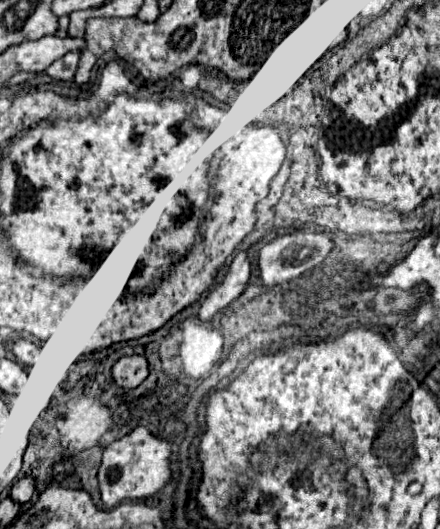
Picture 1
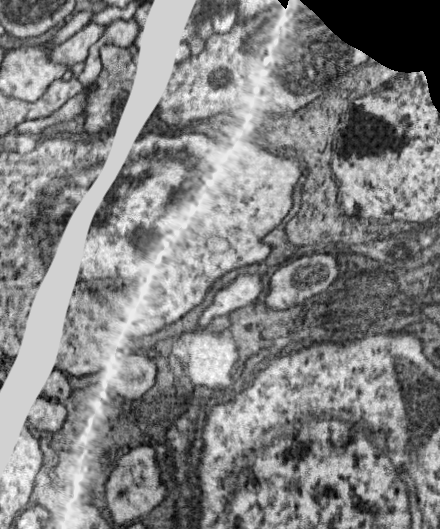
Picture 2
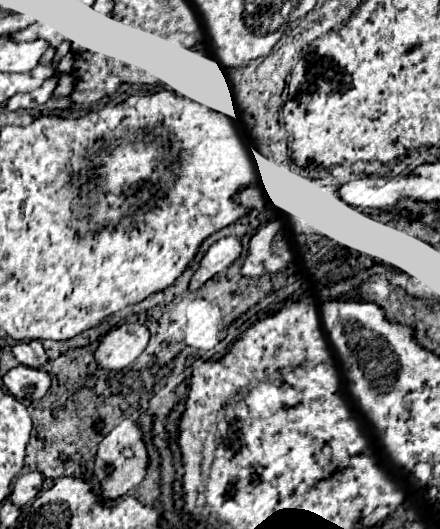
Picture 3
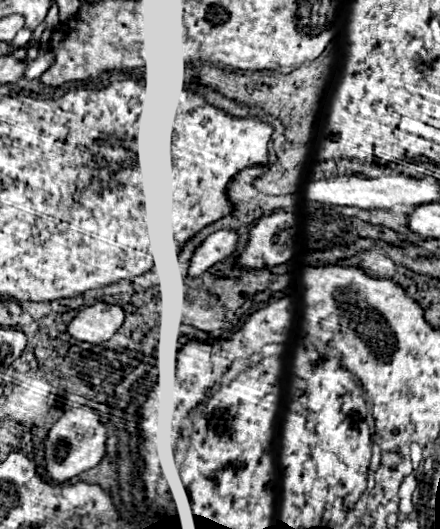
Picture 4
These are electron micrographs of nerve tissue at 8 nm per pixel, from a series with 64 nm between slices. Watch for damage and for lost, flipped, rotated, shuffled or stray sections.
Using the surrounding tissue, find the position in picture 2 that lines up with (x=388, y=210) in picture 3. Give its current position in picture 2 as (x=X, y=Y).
(x=420, y=268)

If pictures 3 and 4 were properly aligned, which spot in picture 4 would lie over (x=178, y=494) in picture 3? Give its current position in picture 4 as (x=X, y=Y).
(x=150, y=478)

